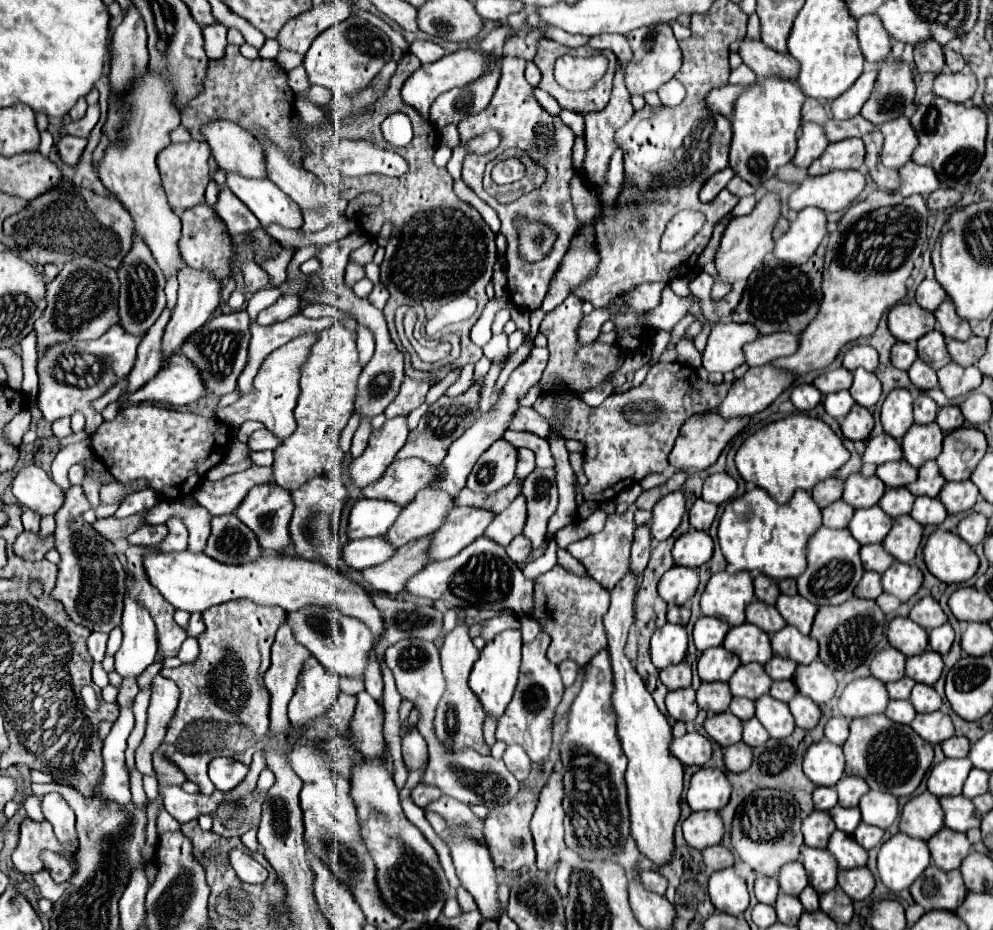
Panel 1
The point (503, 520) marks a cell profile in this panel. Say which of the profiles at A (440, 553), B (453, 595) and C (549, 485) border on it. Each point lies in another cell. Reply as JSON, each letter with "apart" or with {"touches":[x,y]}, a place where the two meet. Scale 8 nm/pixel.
{"A":{"touches":[489,524]},"B":{"touches":[494,540]},"C":{"touches":[526,511]}}

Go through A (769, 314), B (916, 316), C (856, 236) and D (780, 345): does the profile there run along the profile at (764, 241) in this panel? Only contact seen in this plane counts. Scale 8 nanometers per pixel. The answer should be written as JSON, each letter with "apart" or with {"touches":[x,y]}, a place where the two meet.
{"A":{"touches":[754,269]},"B":"apart","C":"apart","D":"apart"}

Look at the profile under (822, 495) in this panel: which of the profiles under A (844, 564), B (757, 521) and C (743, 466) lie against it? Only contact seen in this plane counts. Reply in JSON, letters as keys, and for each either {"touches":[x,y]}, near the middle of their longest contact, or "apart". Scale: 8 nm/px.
{"A":"apart","B":{"touches":[814,501]},"C":{"touches":[821,481]}}

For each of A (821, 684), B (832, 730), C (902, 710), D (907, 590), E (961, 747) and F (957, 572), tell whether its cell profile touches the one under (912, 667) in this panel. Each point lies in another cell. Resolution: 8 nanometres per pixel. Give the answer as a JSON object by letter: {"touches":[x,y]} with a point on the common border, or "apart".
{"A":"apart","B":"apart","C":"apart","D":"apart","E":"apart","F":"apart"}

